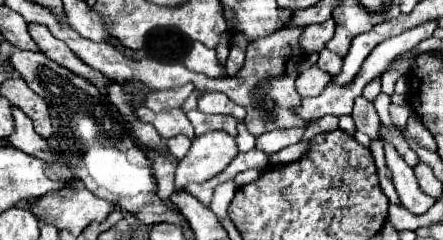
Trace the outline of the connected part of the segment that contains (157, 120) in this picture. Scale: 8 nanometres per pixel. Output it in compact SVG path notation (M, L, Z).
M138 107L136 109L138 119L152 123L156 127L156 131L164 137L164 139L172 139L174 135L186 135L186 137L194 137L194 129L190 127L190 121L186 119L182 109L174 109L174 111L150 111L148 107Z

